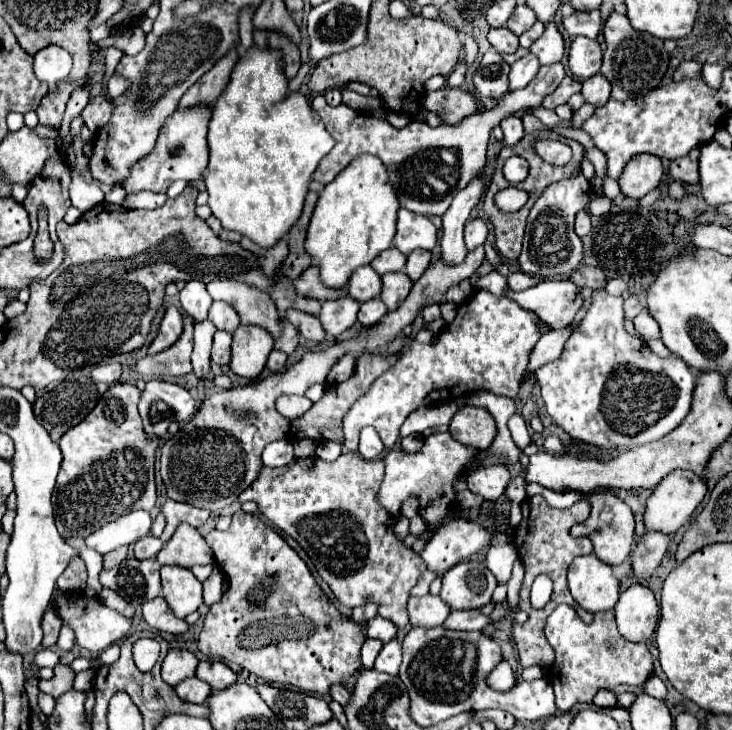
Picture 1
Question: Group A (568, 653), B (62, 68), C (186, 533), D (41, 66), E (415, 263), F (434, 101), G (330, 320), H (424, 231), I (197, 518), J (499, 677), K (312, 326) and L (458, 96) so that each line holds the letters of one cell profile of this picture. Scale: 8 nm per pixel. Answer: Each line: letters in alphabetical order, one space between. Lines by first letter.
A
B D
C
E
F L
G
H
I
J
K

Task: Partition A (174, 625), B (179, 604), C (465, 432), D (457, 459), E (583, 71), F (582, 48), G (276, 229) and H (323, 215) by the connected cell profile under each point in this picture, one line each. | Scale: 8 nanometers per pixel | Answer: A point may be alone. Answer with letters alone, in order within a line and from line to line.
A
B
C
D
E F
G
H

